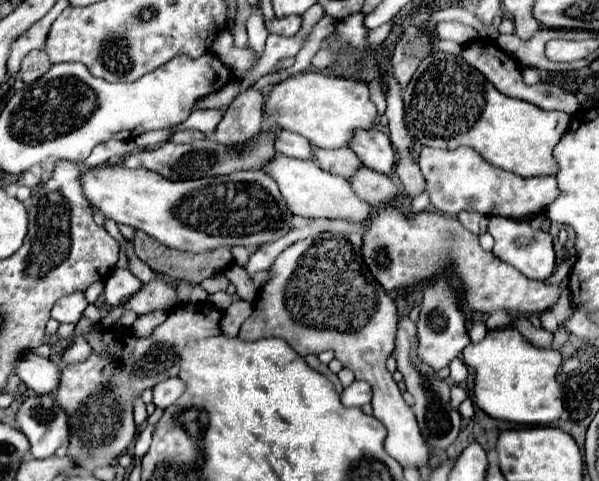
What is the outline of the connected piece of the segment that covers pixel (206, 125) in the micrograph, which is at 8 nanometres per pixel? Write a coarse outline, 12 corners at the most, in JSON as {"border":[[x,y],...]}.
{"border":[[195,110],[173,133],[195,128],[213,132],[225,110]]}

